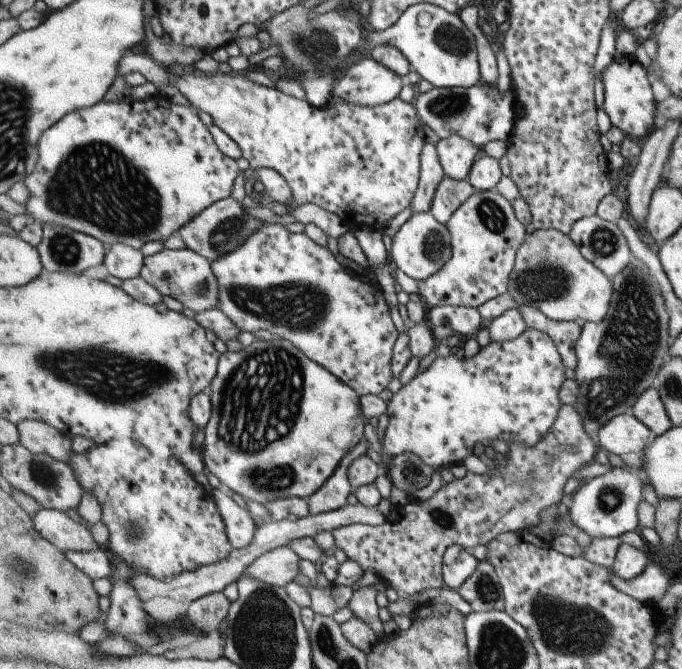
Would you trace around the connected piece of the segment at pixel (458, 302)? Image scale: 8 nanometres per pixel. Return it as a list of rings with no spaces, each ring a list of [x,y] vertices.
[[[496,188],[477,191],[469,197],[448,222],[452,236],[453,255],[448,263],[429,279],[418,281],[420,298],[429,308],[444,307],[475,307],[479,308],[491,299],[508,292],[510,276],[514,272],[518,250],[525,242],[525,224],[516,215],[514,204],[507,200]]]

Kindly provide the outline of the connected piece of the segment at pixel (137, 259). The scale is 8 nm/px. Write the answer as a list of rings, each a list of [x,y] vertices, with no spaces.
[[[115,243],[107,248],[103,263],[111,276],[127,280],[140,276],[144,260],[143,254],[136,248]]]

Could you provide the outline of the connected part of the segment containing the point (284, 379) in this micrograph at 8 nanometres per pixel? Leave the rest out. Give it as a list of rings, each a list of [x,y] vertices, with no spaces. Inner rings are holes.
[[[274,336],[268,341],[253,340],[251,346],[241,349],[241,352],[228,352],[221,354],[218,364],[218,375],[209,390],[212,396],[212,417],[205,428],[205,439],[202,449],[206,463],[206,472],[214,474],[218,480],[230,488],[233,492],[240,494],[245,499],[253,500],[261,504],[271,501],[301,497],[309,499],[313,496],[338,470],[342,460],[349,454],[350,450],[364,439],[365,423],[367,418],[362,409],[361,395],[355,392],[348,384],[339,380],[329,369],[314,360],[309,360],[290,340],[281,336]]]

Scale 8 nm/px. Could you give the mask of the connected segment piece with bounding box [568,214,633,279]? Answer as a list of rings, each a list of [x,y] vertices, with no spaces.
[[[598,214],[579,219],[568,235],[575,241],[583,256],[611,279],[632,262],[631,244],[622,228]]]

